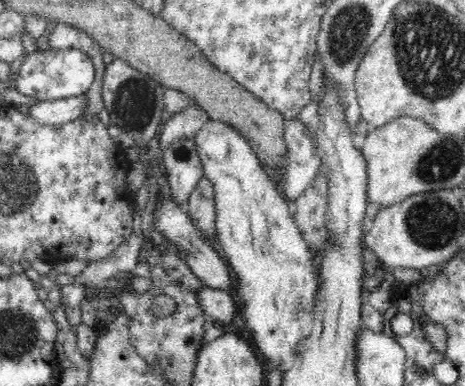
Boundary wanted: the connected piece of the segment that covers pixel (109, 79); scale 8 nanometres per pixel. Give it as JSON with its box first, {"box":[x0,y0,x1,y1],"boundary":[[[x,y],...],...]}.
{"box":[102,59,165,143],"boundary":[[[114,59],[104,69],[102,96],[104,107],[110,113],[112,125],[126,131],[133,143],[149,141],[156,137],[162,121],[165,87],[148,74],[138,71],[124,60]]]}

